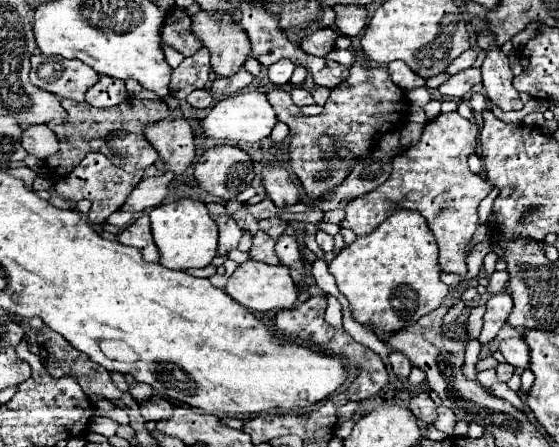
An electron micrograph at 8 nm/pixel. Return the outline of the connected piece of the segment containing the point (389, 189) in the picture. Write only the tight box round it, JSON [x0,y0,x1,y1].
[344,113,490,277]

